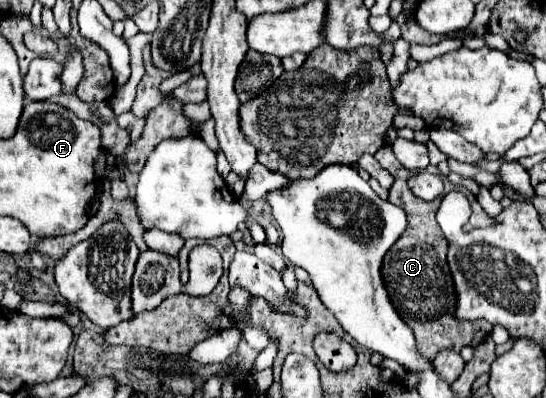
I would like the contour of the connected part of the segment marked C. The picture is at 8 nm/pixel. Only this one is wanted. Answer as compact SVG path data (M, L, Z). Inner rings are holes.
M384 145L376 153L376 159L380 161L382 167L386 167L396 177L394 185L390 187L388 199L400 205L408 215L406 233L402 233L402 237L392 245L390 253L386 253L384 257L382 277L396 311L414 331L418 353L422 353L422 357L426 357L428 361L434 361L434 357L444 349L460 351L464 345L476 347L490 333L492 325L486 321L458 321L452 317L452 311L456 305L456 293L454 293L452 277L446 263L448 243L440 231L440 225L436 223L436 211L440 207L442 197L434 201L424 201L416 197L412 189L406 185L414 173L406 171L400 165L400 161L394 157L388 145Z

